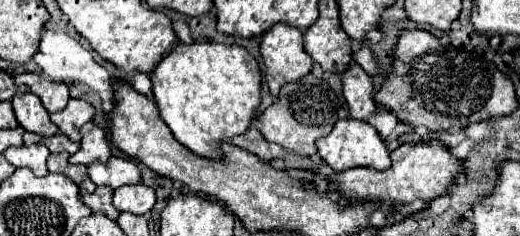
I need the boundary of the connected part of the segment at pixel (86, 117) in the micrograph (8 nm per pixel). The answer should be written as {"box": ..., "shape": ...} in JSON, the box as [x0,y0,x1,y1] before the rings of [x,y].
{"box":[51,99,95,141],"shape":[[[69,99],[67,107],[63,111],[57,111],[51,115],[51,121],[59,127],[61,133],[65,133],[71,141],[81,141],[79,129],[91,121],[95,115],[93,105],[79,99]]]}

